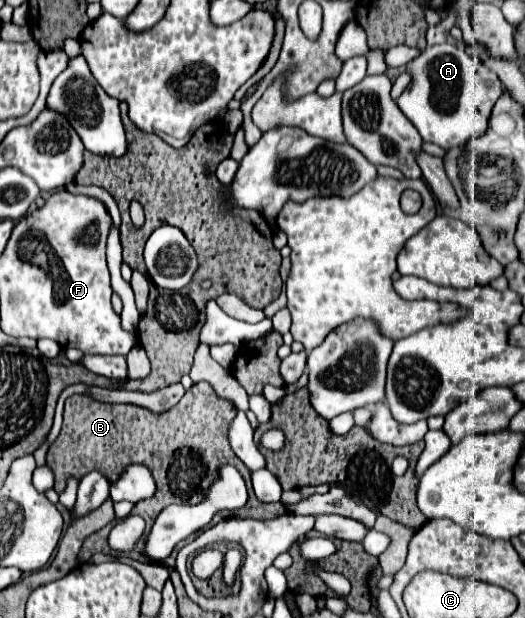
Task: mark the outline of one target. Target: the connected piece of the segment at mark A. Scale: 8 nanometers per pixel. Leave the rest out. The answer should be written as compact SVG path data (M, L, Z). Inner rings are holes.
M445 42L439 46L425 48L423 54L411 62L411 72L413 72L413 80L405 88L405 92L397 98L397 106L415 124L415 128L419 130L425 142L431 142L441 146L443 150L449 150L455 146L463 146L463 142L469 142L471 138L479 138L487 132L491 110L501 94L501 80L497 74L487 70L477 56L469 56L465 50Z

